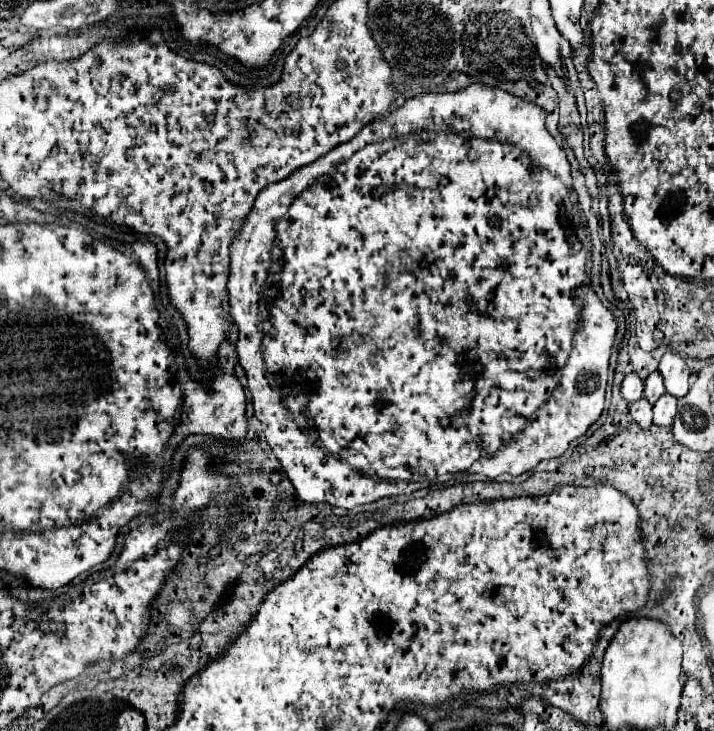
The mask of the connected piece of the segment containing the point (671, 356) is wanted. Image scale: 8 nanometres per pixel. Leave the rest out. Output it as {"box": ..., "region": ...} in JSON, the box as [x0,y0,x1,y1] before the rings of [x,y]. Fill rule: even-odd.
{"box":[659,352,691,398],"region":[[[667,352],[661,362],[659,362],[659,374],[665,380],[665,390],[667,394],[681,398],[689,392],[689,380],[691,380],[691,370],[687,368],[685,360],[675,354],[675,352]]]}

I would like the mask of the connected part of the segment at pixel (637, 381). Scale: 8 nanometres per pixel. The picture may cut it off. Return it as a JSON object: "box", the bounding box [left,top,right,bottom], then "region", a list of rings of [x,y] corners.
{"box":[621,374,643,404],"region":[[[629,374],[625,376],[623,384],[621,384],[621,396],[627,404],[633,404],[637,400],[643,398],[643,380],[637,376],[637,374]]]}

